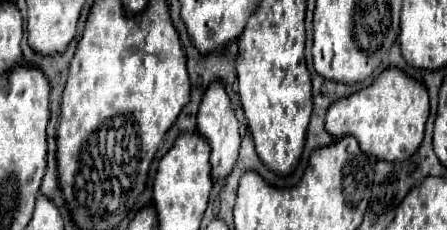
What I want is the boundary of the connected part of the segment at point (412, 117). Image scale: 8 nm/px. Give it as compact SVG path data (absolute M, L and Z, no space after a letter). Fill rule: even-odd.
M386 68L374 80L374 84L366 86L364 90L352 94L348 98L336 100L328 108L326 132L332 138L344 138L346 134L356 136L360 146L362 146L362 152L374 156L376 160L388 160L388 162L392 162L392 160L408 160L418 150L418 146L422 144L428 112L430 112L430 106L428 106L428 92L426 92L426 88L422 84L418 84L416 80L412 80L410 76L406 76L400 68Z

